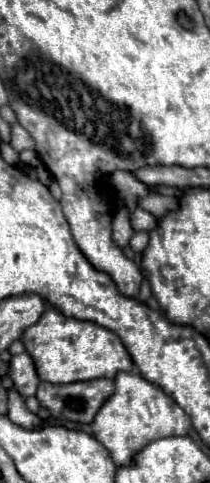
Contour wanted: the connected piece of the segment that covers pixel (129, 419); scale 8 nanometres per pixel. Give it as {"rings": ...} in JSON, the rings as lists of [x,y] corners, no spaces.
{"rings":[[[117,373],[115,377],[115,393],[103,403],[95,421],[91,423],[93,437],[105,445],[111,453],[115,465],[127,465],[147,441],[157,441],[159,437],[173,437],[173,435],[187,435],[191,429],[189,415],[159,389],[157,385],[149,383],[137,373]]]}

